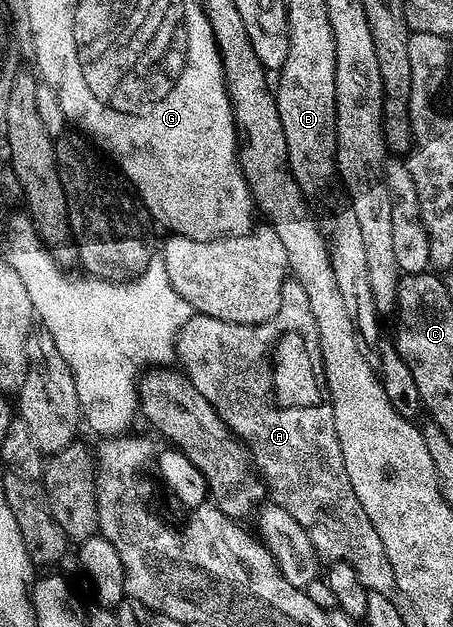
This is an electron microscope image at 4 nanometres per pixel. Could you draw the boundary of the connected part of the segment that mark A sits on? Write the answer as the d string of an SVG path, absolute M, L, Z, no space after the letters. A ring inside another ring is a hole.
M192 314L190 321L179 330L175 342L175 358L188 381L213 405L213 409L225 421L225 425L236 439L247 448L254 470L260 480L271 490L270 498L281 505L307 530L313 541L320 560L328 564L348 563L353 565L357 577L367 586L368 592L376 591L382 595L390 595L393 605L398 605L403 596L396 593L395 574L389 565L389 557L385 553L385 545L381 545L381 537L377 537L377 529L373 529L373 521L361 509L361 501L357 501L357 493L353 493L353 485L349 485L349 473L345 473L345 461L341 457L341 445L337 441L337 429L333 425L333 417L313 417L305 419L301 411L271 411L269 397L265 397L265 383L271 381L271 365L279 365L277 357L283 359L285 337L296 335L301 330L299 323L290 323L284 317L266 319L263 323L230 323L214 319L208 315ZM309 429L319 435L305 435Z

